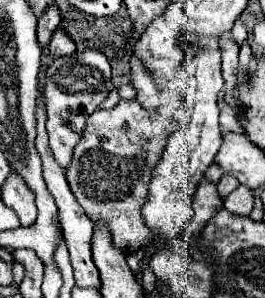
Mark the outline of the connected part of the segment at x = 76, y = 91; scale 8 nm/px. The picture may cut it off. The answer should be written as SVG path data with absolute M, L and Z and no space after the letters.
M86 50L76 56L58 58L46 70L46 84L44 84L44 104L46 104L46 130L50 136L50 148L54 158L62 168L70 164L72 148L82 138L82 130L86 126L86 118L98 110L98 106L106 100L112 90L110 82L110 64L102 52Z

